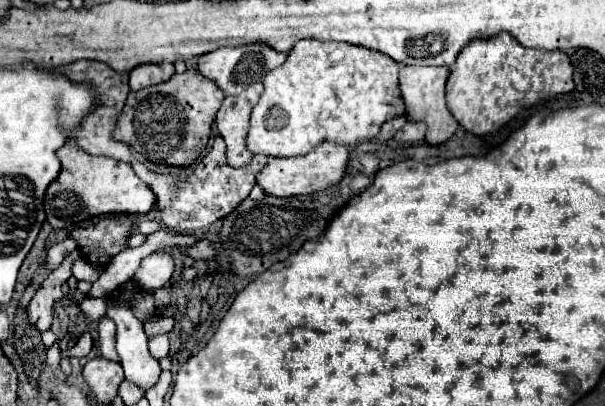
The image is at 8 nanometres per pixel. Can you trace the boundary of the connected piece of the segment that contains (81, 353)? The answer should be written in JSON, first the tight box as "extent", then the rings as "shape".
{"extent":[61,332,93,358],"shape":[[[85,332],[79,337],[77,344],[73,348],[62,352],[61,356],[65,358],[68,358],[68,355],[69,358],[86,357],[90,353],[92,347],[93,347],[93,339],[90,333]]]}

